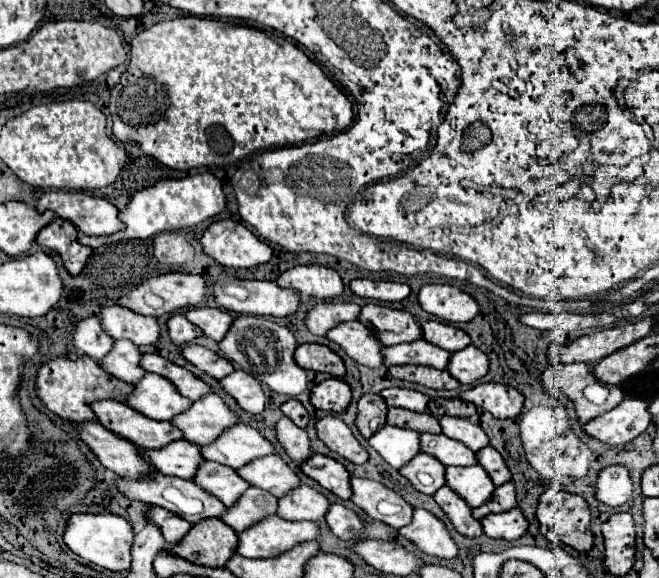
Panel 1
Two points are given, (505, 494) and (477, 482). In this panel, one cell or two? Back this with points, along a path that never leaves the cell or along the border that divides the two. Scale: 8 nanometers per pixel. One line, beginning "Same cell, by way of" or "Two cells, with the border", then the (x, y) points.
Two cells, with the border (472, 508), (480, 507), (483, 503), (486, 503), (487, 499), (490, 499), (490, 496), (496, 489), (496, 486)

